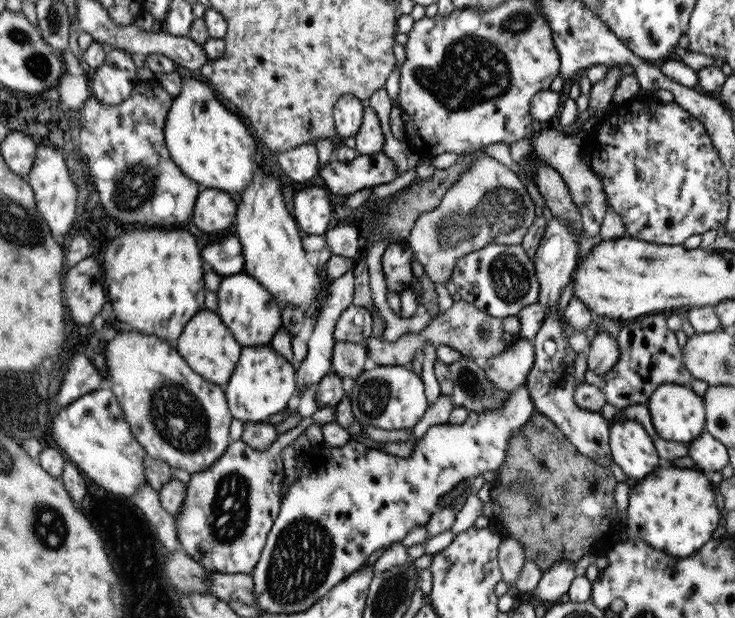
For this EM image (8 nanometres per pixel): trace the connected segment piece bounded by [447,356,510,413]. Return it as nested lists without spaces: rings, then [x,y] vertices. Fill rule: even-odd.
[[[461,356],[459,360],[447,365],[449,376],[453,382],[450,401],[453,407],[463,407],[469,412],[478,413],[496,409],[508,396],[509,392],[498,390],[486,379],[481,362]]]

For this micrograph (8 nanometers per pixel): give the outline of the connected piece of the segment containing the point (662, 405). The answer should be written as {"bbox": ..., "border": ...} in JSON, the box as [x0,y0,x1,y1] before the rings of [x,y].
{"bbox":[646,383,704,445],"border":[[[663,383],[650,394],[646,407],[655,432],[663,440],[674,440],[684,445],[697,438],[704,430],[704,404],[689,386]]]}

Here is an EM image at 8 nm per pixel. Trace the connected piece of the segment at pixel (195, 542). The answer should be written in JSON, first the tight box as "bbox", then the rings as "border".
{"bbox":[173,416,314,574],"border":[[[311,416],[302,418],[295,427],[278,434],[275,440],[262,451],[255,450],[238,439],[228,444],[223,454],[209,468],[190,475],[189,484],[186,486],[187,496],[179,508],[178,516],[173,517],[176,526],[175,535],[185,555],[198,562],[207,571],[250,574],[259,560],[266,536],[270,532],[280,506],[280,488],[285,479],[281,449],[291,445],[294,439],[311,424],[314,424]]]}

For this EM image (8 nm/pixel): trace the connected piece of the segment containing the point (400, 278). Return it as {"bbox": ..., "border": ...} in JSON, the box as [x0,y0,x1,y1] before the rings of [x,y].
{"bbox":[380,242,411,293],"border":[[[403,242],[391,243],[383,250],[380,263],[383,275],[385,275],[385,288],[388,292],[400,293],[410,286],[411,257],[411,249]]]}

